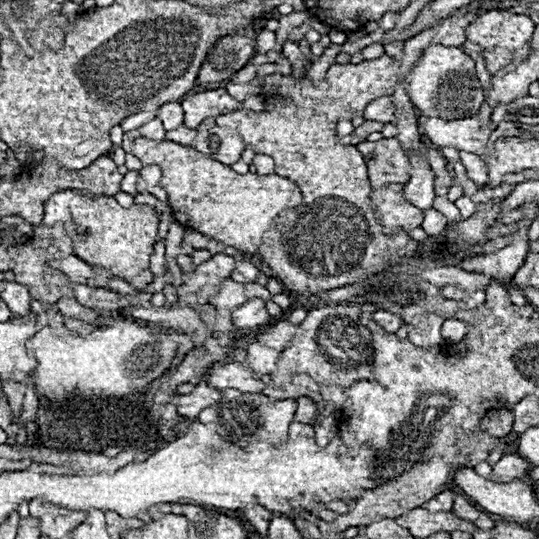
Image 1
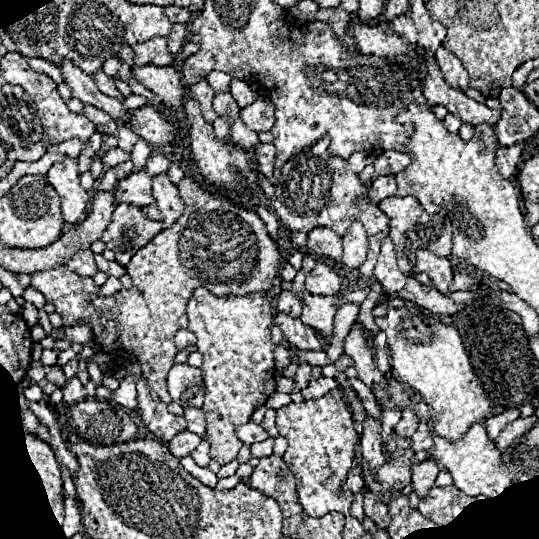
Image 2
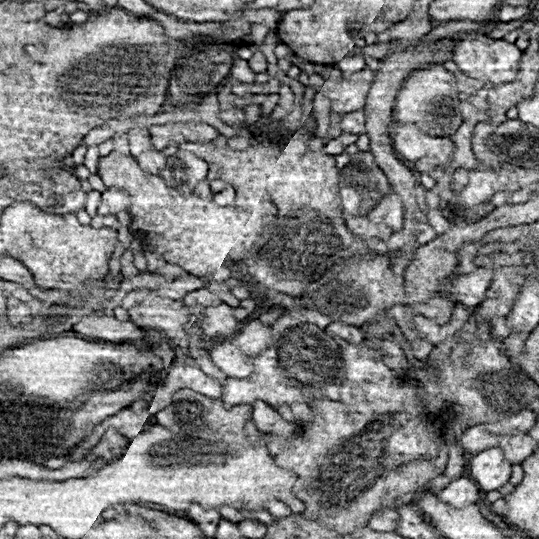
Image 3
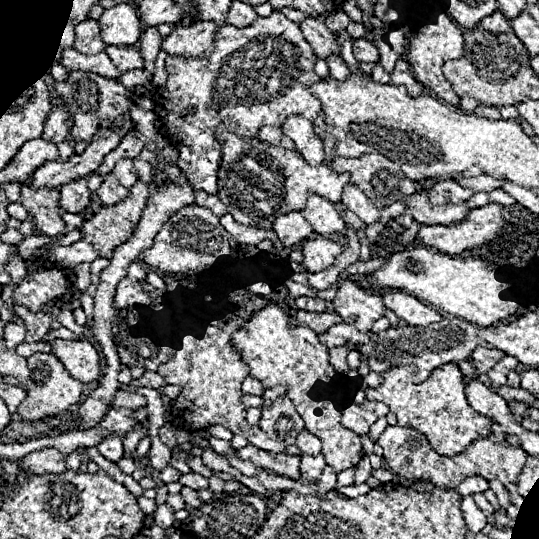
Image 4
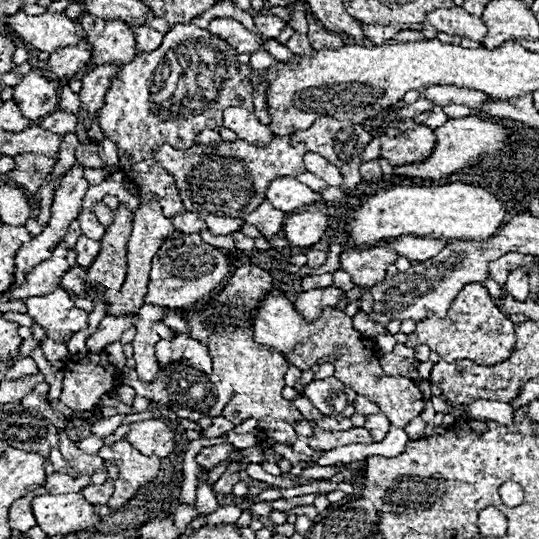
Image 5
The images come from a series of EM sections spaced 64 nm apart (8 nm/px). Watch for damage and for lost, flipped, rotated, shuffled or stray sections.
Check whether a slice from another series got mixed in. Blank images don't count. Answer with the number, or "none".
none

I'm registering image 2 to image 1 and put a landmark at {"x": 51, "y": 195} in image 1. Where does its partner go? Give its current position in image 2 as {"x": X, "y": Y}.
{"x": 310, "y": 513}

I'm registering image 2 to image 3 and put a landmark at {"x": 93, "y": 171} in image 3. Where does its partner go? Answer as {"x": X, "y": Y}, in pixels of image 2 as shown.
{"x": 236, "y": 462}

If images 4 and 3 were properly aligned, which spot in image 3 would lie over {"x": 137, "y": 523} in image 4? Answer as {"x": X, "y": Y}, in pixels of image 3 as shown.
{"x": 286, "y": 30}

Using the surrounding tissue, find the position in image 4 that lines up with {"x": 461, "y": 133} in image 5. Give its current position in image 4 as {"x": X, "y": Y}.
{"x": 499, "y": 223}

